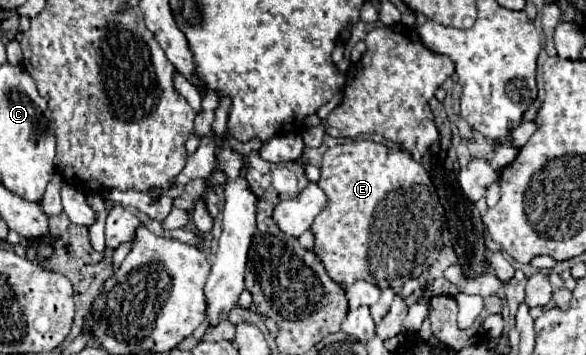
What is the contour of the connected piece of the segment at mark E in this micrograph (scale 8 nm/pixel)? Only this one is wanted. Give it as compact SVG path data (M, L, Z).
M350 141L330 147L324 153L320 167L320 189L326 193L328 203L312 223L314 253L326 267L326 273L340 285L352 285L362 279L378 283L386 279L386 285L400 291L408 279L420 277L440 255L442 243L442 215L444 209L438 201L434 183L426 169L412 159L406 149L390 149L374 141Z

